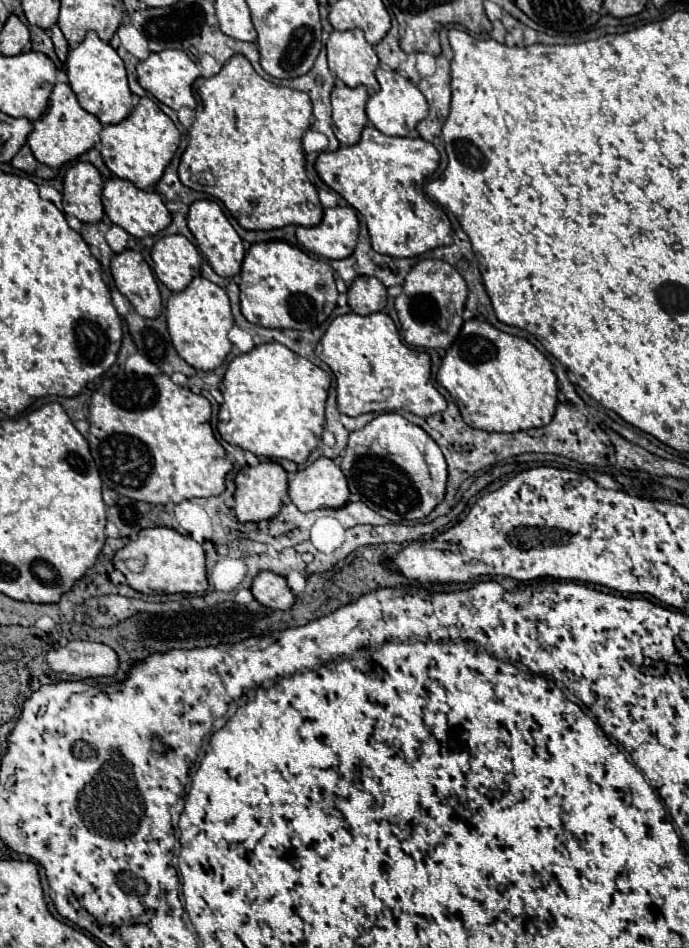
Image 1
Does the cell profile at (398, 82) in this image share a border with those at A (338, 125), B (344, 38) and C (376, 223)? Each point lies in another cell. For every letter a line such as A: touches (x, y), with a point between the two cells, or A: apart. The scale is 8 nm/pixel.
A: touches (365, 110)
B: touches (377, 81)
C: touches (385, 133)

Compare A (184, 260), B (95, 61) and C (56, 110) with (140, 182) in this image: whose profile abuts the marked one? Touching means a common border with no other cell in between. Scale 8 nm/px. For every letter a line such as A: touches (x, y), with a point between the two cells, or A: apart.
A: apart
B: touches (124, 119)
C: touches (98, 135)

